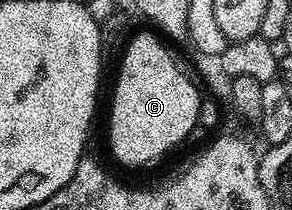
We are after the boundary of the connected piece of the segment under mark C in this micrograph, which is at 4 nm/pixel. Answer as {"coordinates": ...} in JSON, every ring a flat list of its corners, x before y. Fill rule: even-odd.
{"coordinates":[[142,31,131,37,118,67,114,96,110,99,110,151,115,161,126,167,142,167,145,163,156,162,161,155,180,146,198,127,198,110,203,96,198,95,197,85,182,72,173,53,165,47,167,44,157,34,154,35]]}

